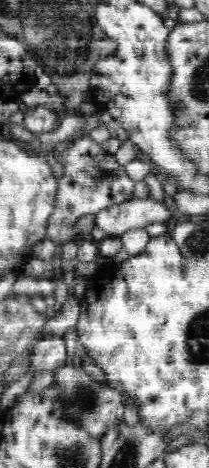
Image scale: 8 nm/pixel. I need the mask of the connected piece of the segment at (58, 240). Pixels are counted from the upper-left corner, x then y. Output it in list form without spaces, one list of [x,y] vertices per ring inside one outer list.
[[[90,135],[76,138],[62,153],[64,173],[59,179],[57,188],[57,204],[50,216],[47,225],[46,239],[50,239],[56,246],[68,243],[65,237],[74,235],[74,222],[87,214],[95,214],[109,206],[122,204],[130,200],[135,189],[135,180],[132,180],[120,165],[114,155],[107,153],[90,139]]]

